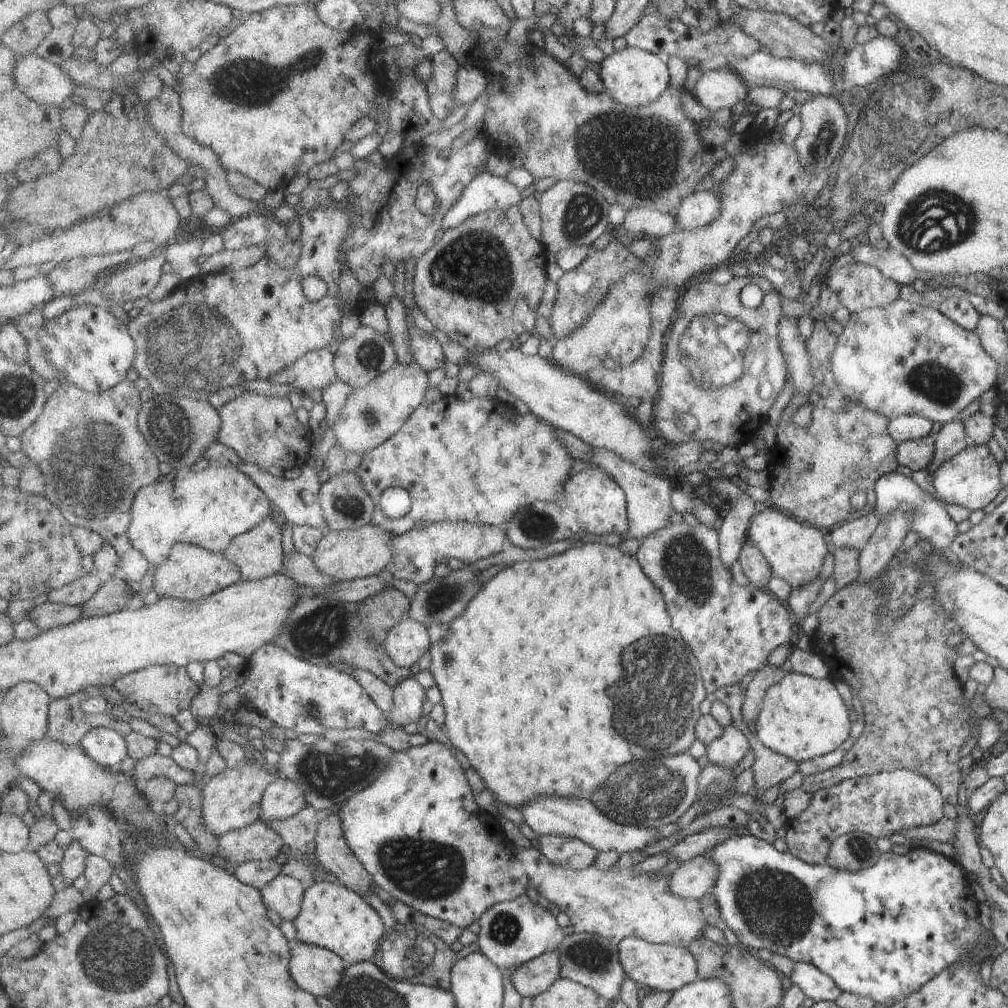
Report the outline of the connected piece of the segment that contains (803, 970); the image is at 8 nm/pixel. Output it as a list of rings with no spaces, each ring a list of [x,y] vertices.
[[[794,962],[794,968],[789,976],[792,984],[796,984],[807,998],[816,1002],[829,1001],[836,1003],[842,991],[834,982],[810,964]]]

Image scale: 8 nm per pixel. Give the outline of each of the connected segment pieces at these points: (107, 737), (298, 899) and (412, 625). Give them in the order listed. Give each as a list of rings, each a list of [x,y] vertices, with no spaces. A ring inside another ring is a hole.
[[[93,728],[81,745],[96,762],[105,767],[118,768],[129,756],[128,739],[113,728]]]
[[[284,875],[270,882],[261,892],[269,909],[278,912],[284,921],[295,922],[302,913],[307,890],[308,885],[298,878]]]
[[[415,617],[404,622],[400,622],[388,636],[385,648],[388,650],[390,657],[402,668],[415,668],[417,669],[420,658],[431,652],[433,641],[430,635],[430,630],[426,624],[421,624]]]

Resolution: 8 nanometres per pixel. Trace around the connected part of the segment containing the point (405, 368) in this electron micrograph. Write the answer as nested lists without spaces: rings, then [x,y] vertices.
[[[401,364],[380,378],[376,378],[368,388],[355,390],[348,398],[340,422],[336,424],[336,446],[342,446],[348,454],[368,454],[391,440],[402,430],[410,416],[424,404],[426,392],[430,388],[430,376],[419,364]]]

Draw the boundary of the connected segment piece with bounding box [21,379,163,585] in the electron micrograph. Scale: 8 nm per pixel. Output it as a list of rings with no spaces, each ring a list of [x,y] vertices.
[[[63,379],[60,388],[49,397],[44,414],[21,438],[23,450],[48,476],[46,496],[60,508],[72,526],[96,531],[116,547],[121,556],[122,574],[130,585],[142,582],[152,566],[152,562],[129,538],[134,500],[142,488],[155,484],[163,477],[160,472],[161,459],[139,426],[139,415],[143,408],[140,392],[135,382],[129,379],[113,389],[96,394]]]

